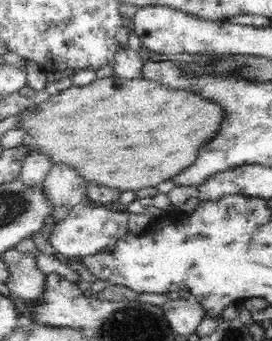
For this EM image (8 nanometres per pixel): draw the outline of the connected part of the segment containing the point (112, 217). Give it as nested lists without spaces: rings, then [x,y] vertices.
[[[86,202],[77,203],[63,220],[59,220],[48,241],[56,253],[62,254],[68,260],[86,260],[99,255],[106,249],[111,249],[124,237],[129,235],[129,213],[112,211],[102,205],[91,205]]]

